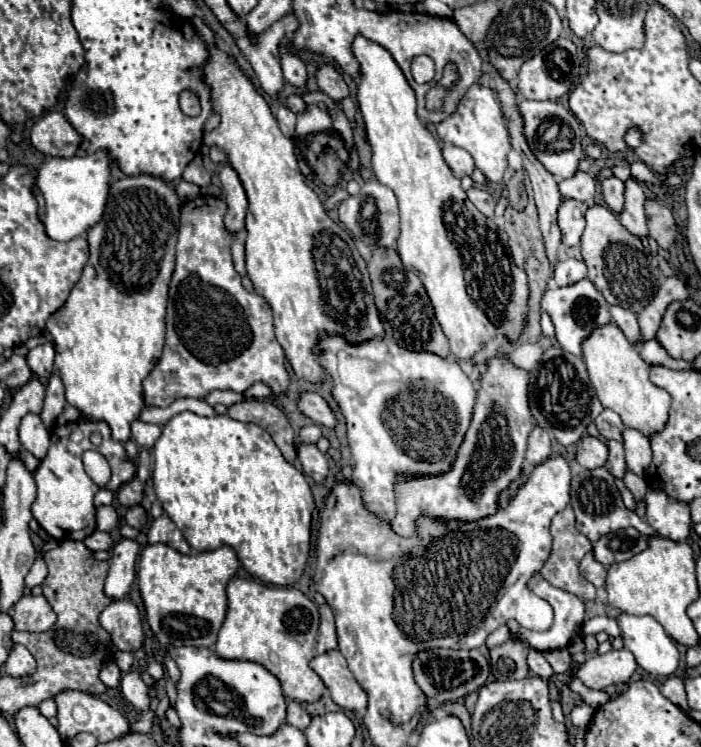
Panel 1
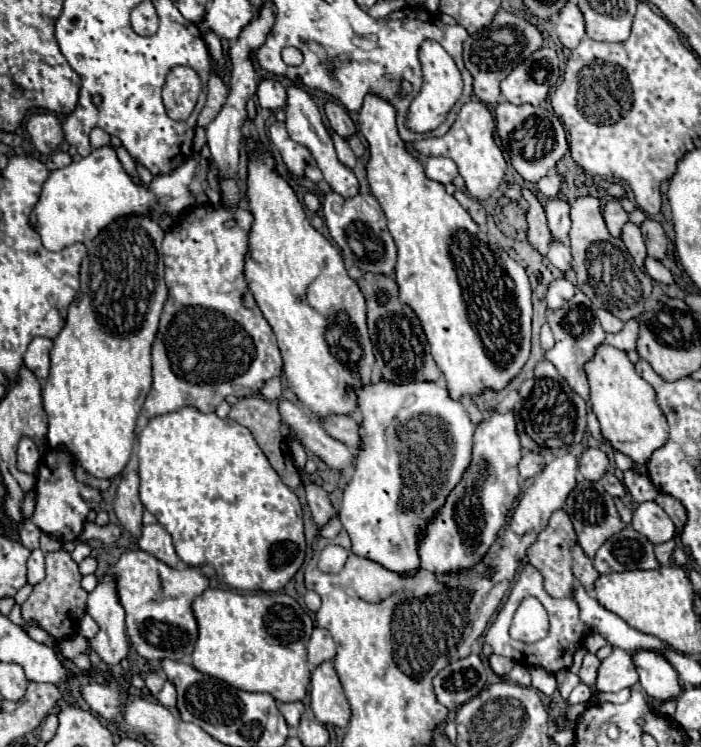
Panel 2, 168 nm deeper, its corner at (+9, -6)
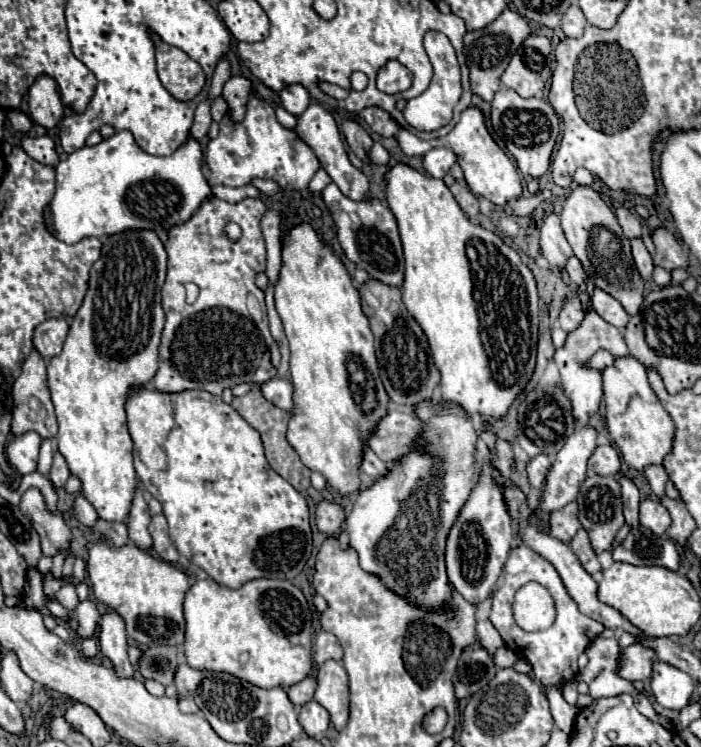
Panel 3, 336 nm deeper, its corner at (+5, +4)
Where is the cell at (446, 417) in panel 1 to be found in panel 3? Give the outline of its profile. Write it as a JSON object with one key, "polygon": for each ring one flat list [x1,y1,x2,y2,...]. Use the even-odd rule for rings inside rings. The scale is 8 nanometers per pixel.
{"polygon":[[424,401,416,415,426,421,422,439,428,443,428,451,410,451,386,477,362,489,346,517,346,531,366,573,374,573,410,605,434,611,446,609,452,597,444,565,446,537,476,485,476,431,458,405,434,407],[436,409,438,415,434,415]]}

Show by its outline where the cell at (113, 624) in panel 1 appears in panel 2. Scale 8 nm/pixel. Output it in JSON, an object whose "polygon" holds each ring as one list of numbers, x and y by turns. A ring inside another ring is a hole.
{"polygon":[[86,613,86,615,80,619,80,623,78,623,78,633,84,635,84,637,88,637,88,639,92,639,92,637,98,633,98,623,94,623,94,619]]}

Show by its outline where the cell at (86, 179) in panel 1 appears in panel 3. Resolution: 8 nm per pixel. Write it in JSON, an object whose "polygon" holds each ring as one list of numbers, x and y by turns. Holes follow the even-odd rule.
{"polygon":[[118,131,94,147,82,147,70,153,56,165,56,193,48,209,52,213,56,237,64,243,78,243,84,237,114,235,126,229,168,231,174,225,186,223,210,197,212,189,202,175,202,149,194,137,170,157,154,157,138,147,130,131]]}

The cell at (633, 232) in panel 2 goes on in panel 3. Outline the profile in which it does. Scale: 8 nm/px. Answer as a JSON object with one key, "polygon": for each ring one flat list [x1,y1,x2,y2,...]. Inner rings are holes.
{"polygon":[[634,239,630,245,632,245,634,265,636,265,642,281,650,281,652,279,652,271,654,271,654,263,652,263,652,257,650,257,646,245,642,243,642,239]]}

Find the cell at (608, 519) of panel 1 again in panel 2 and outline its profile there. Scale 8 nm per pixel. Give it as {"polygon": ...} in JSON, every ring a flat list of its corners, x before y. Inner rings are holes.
{"polygon":[[580,479,574,487,574,491,570,491,566,503,564,503,564,511,570,515,572,519,572,525,574,525,574,531,576,531,576,537,578,537,578,545,584,549,584,553,592,559,598,551,598,547,608,539,612,537,614,533,622,531,626,525,624,521,620,519,618,515,618,509,614,505,614,499,610,493,604,491,602,483,600,481,586,481,586,479]]}

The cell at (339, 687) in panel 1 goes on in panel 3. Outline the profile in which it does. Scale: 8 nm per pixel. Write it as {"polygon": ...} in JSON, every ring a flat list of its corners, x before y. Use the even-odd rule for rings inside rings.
{"polygon":[[326,661,318,669,318,689,314,699,330,713,336,731,342,731,348,721,348,675,340,661]]}

